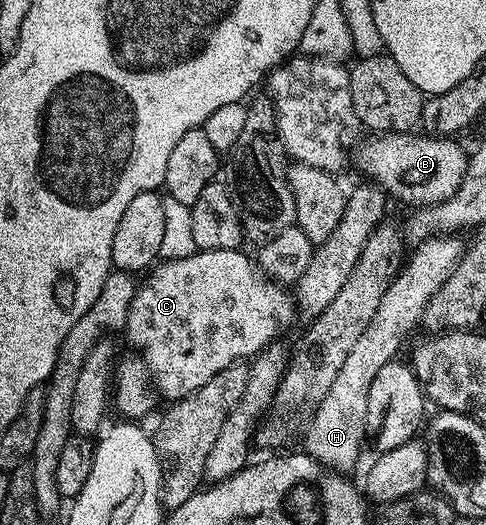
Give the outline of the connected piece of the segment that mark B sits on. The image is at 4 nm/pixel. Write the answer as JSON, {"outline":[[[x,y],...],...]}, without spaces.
{"outline":[[[407,131],[373,133],[368,136],[369,143],[360,144],[359,152],[361,151],[361,171],[365,174],[362,176],[368,177],[382,190],[388,192],[392,198],[394,195],[395,198],[402,199],[405,203],[414,203],[414,208],[424,209],[455,197],[459,185],[463,185],[465,174],[469,172],[470,156],[467,151],[465,155],[464,149],[457,144],[456,138],[434,137],[428,133],[417,134]]]}

